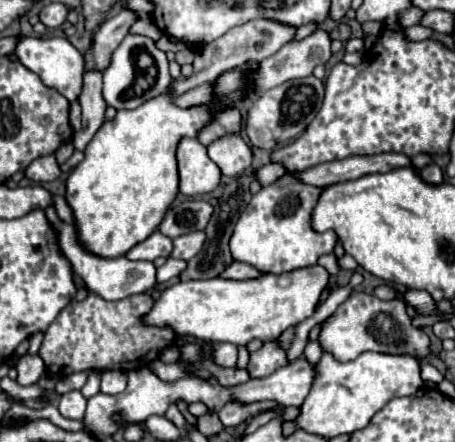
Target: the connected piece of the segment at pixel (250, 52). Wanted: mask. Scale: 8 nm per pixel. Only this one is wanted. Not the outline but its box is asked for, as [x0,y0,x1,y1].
[169,18,297,96]

